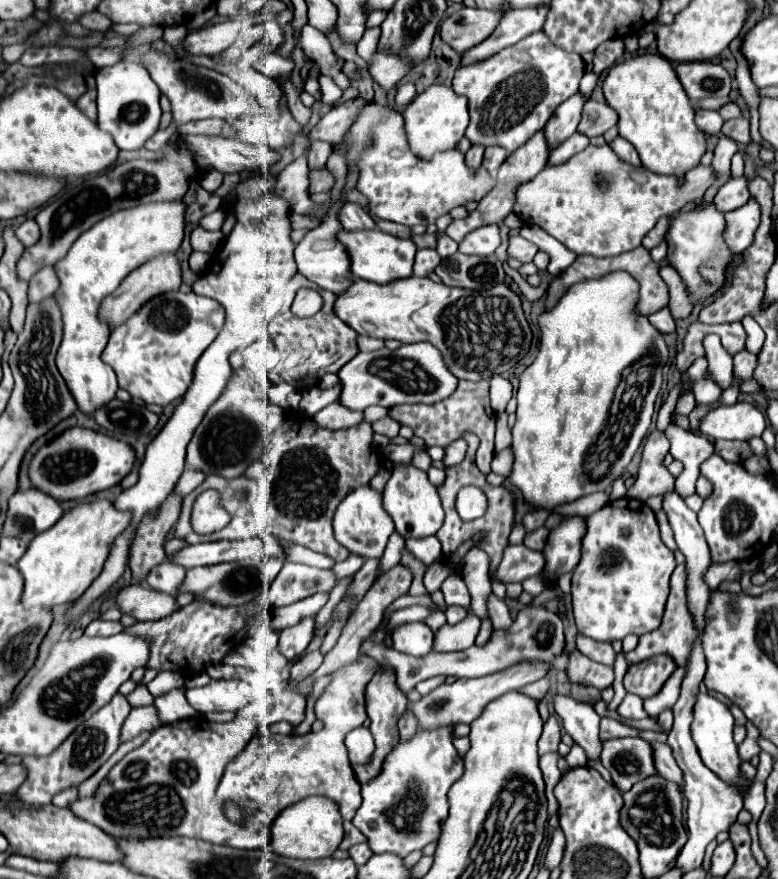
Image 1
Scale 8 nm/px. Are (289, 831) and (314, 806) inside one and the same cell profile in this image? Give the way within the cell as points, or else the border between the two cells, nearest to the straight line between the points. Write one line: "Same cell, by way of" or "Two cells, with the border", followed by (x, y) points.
Same cell, by way of (302, 818)

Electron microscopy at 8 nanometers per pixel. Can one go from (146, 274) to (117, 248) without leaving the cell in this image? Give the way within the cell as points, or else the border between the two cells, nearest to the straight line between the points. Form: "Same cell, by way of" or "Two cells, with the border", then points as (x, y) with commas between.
Two cells, with the border (100, 306), (102, 300), (114, 292), (130, 272), (139, 268), (142, 264), (156, 259), (158, 256), (176, 254)

